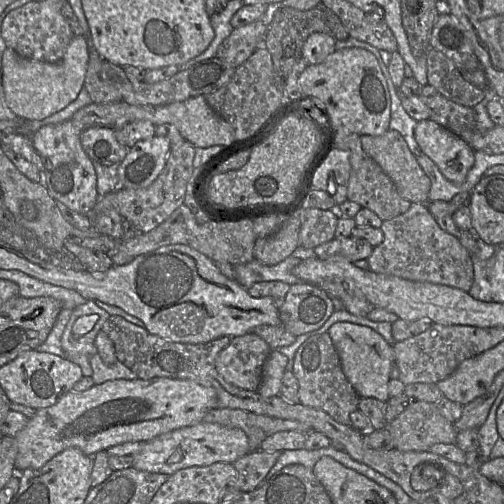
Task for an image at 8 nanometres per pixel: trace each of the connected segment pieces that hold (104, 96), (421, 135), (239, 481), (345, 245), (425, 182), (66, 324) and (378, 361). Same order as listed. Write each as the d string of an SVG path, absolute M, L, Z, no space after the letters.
M91 49L85 75L84 88L87 89L93 103L108 104L119 102L122 100L119 91L106 84L100 78L100 70L103 60L104 59L99 55L96 49Z
M431 119L418 121L414 138L443 176L463 184L474 165L474 150L459 136Z
M256 450L238 458L233 463L236 475L230 478L228 486L242 492L254 490L266 478L282 452Z
M353 236L338 238L325 242L314 248L316 257L326 259L332 255L341 255L354 263L371 255L373 246L368 241Z
M388 129L379 136L360 135L364 152L372 158L392 180L400 197L411 203L427 204L431 187L429 177L418 164L403 136L396 130Z
M87 300L73 310L62 309L47 339L36 350L66 357L66 359L80 366L84 376L92 377L95 384L102 384L106 381L117 379L137 379L136 373L119 360L111 365L107 365L98 354L95 338L109 317L110 315L100 308L94 300Z
M336 322L328 334L338 353L342 371L359 397L371 397L386 402L389 399L388 383L394 364L394 351L379 333L367 326L350 322Z

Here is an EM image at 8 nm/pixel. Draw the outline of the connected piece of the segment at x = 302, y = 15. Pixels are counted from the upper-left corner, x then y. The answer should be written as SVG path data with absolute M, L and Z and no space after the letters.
M322 2L310 10L298 10L281 5L272 16L265 35L265 47L271 54L275 70L275 85L286 96L286 80L296 62L302 57L302 47L309 35L322 32L335 40L345 40L349 36L339 17Z

